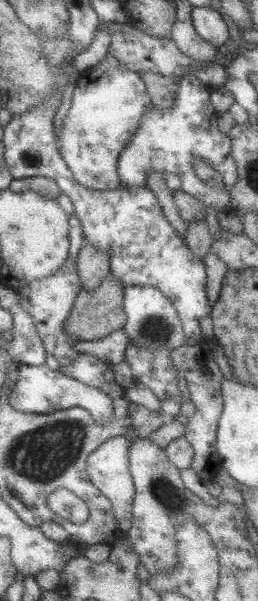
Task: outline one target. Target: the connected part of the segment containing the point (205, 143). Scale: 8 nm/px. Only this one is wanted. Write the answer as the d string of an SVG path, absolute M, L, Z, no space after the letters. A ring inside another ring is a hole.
M180 76L175 90L175 102L171 108L155 108L145 112L137 124L126 147L117 158L117 174L120 187L146 186L150 172L173 173L180 180L180 191L191 195L203 206L214 207L216 212L227 211L230 203L229 190L236 183L235 161L231 158L230 140L217 127L217 112L209 99L209 91L195 76ZM193 158L203 158L221 175L225 190L215 190L202 183L192 169Z

